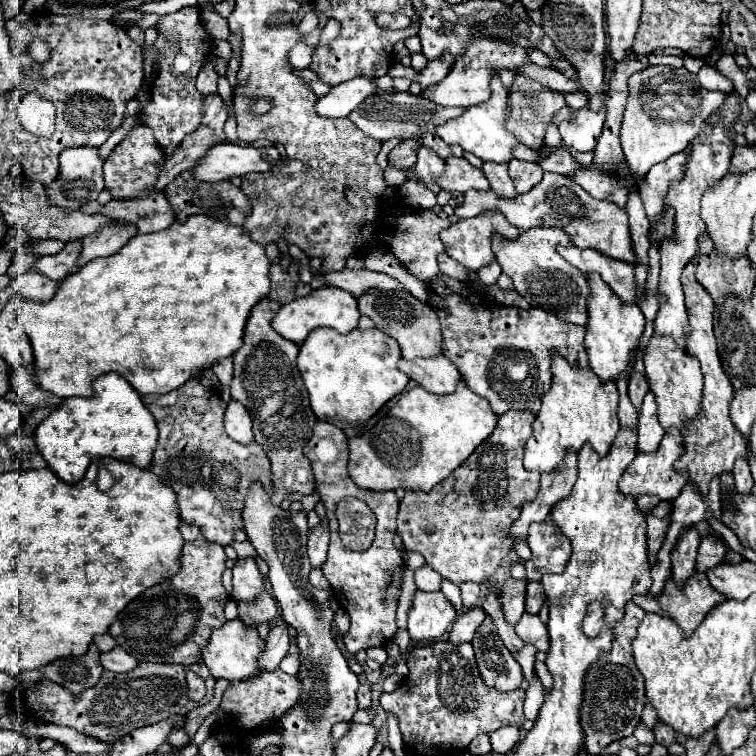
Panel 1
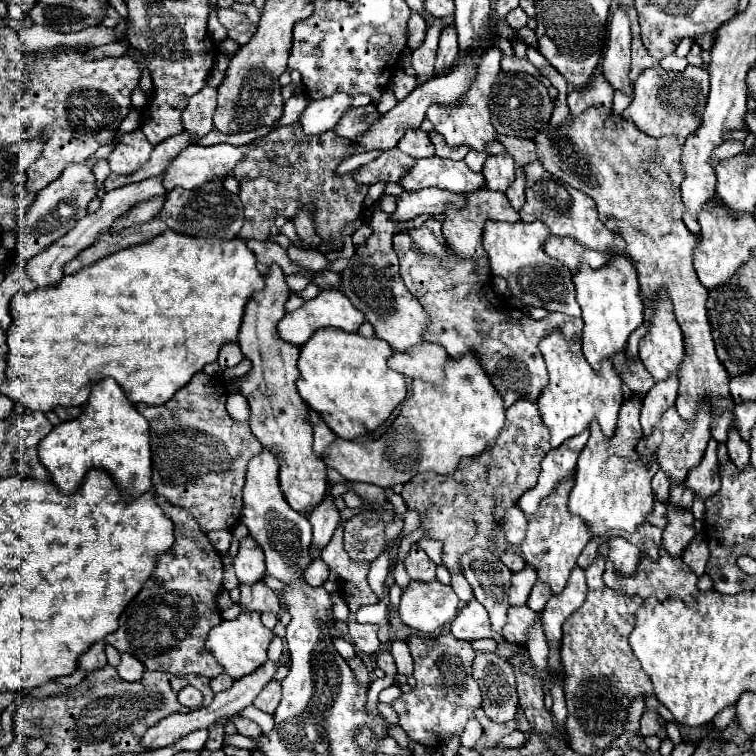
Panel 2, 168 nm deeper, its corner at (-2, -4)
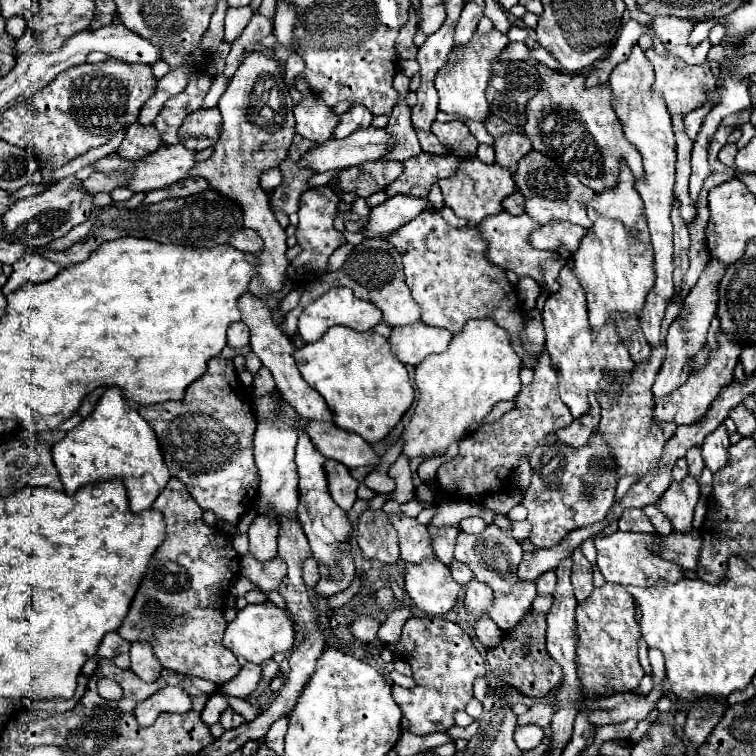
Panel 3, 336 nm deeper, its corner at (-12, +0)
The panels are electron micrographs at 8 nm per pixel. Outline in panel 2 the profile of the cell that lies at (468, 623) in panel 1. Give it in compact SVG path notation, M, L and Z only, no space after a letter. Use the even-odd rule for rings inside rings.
M468 601L456 615L456 619L450 625L450 631L456 639L462 641L474 641L474 639L484 639L492 637L490 621L486 609L476 601Z

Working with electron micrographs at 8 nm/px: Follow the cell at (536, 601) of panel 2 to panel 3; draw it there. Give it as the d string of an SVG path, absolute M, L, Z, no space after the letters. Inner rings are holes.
M546 571L536 579L536 587L540 593L552 593L556 587L556 571Z

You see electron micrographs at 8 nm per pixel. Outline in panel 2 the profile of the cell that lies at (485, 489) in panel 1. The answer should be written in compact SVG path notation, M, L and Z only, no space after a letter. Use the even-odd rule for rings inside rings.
M524 399L516 401L506 411L506 427L502 429L498 441L486 449L482 457L462 461L462 469L458 469L454 477L434 477L434 473L426 473L426 477L414 477L414 481L404 485L402 497L408 509L418 511L420 527L426 537L444 543L442 567L446 567L450 575L464 571L460 559L476 545L488 549L498 559L508 549L504 531L506 509L514 507L522 493L534 489L540 463L548 451L550 433L546 425L542 425L538 405Z

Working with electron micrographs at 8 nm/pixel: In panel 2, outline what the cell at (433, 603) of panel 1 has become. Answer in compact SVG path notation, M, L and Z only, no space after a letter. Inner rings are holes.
M412 581L402 591L400 615L402 621L420 635L436 635L446 623L454 621L458 613L458 597L440 581Z

